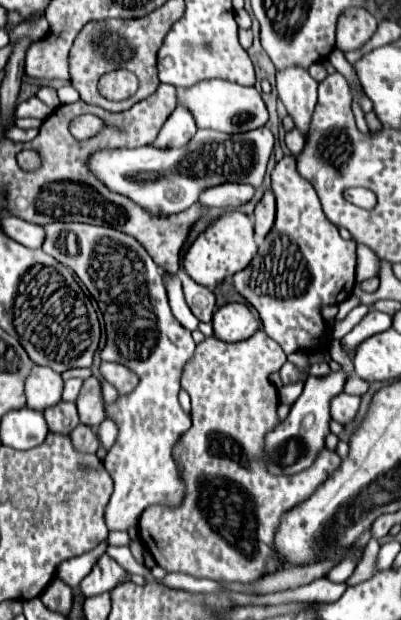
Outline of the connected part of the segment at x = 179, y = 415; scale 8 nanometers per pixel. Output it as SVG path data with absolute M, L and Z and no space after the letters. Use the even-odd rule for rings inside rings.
M53 222L45 226L45 242L41 248L55 260L61 260L61 264L69 266L87 286L91 296L97 300L107 326L107 346L103 348L101 358L109 362L121 362L139 376L139 386L131 394L119 396L115 404L107 404L105 408L107 416L119 426L117 442L103 460L105 470L115 482L115 490L105 510L105 522L109 530L129 530L133 524L137 524L141 512L147 506L175 504L179 502L179 498L183 498L185 488L181 478L177 476L177 466L171 458L171 448L179 440L179 436L191 428L191 418L181 410L177 394L181 388L179 382L183 368L195 356L195 342L191 338L191 332L185 330L171 314L161 270L135 238L105 226Z

